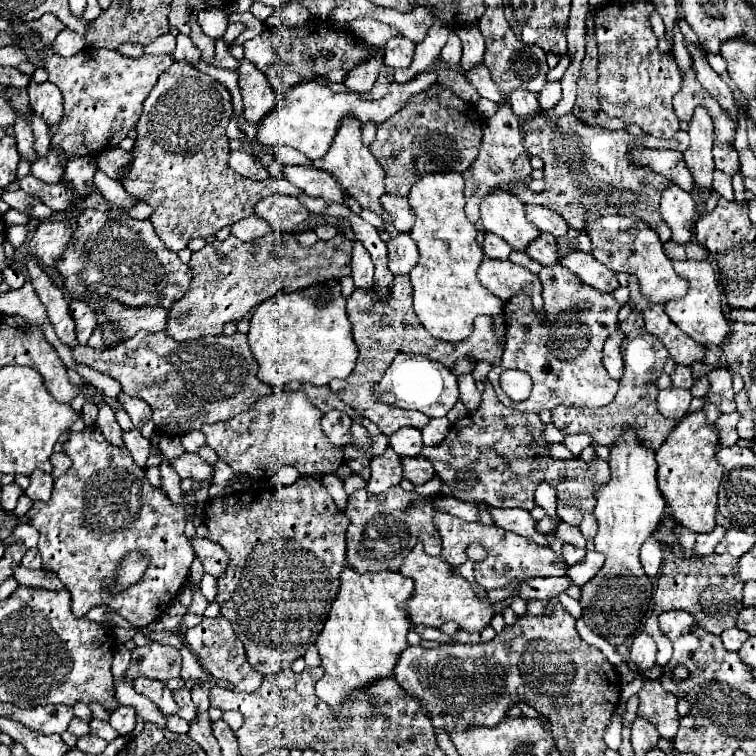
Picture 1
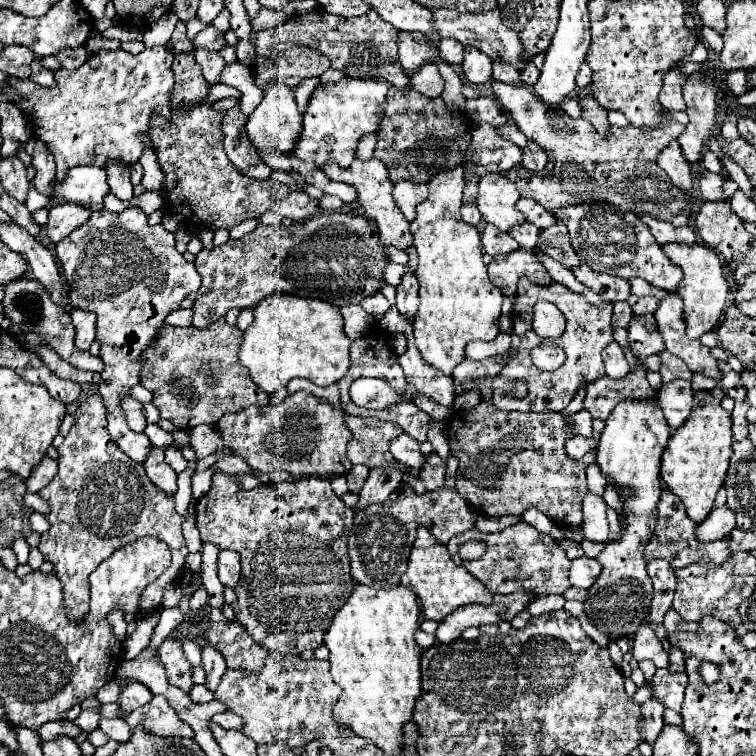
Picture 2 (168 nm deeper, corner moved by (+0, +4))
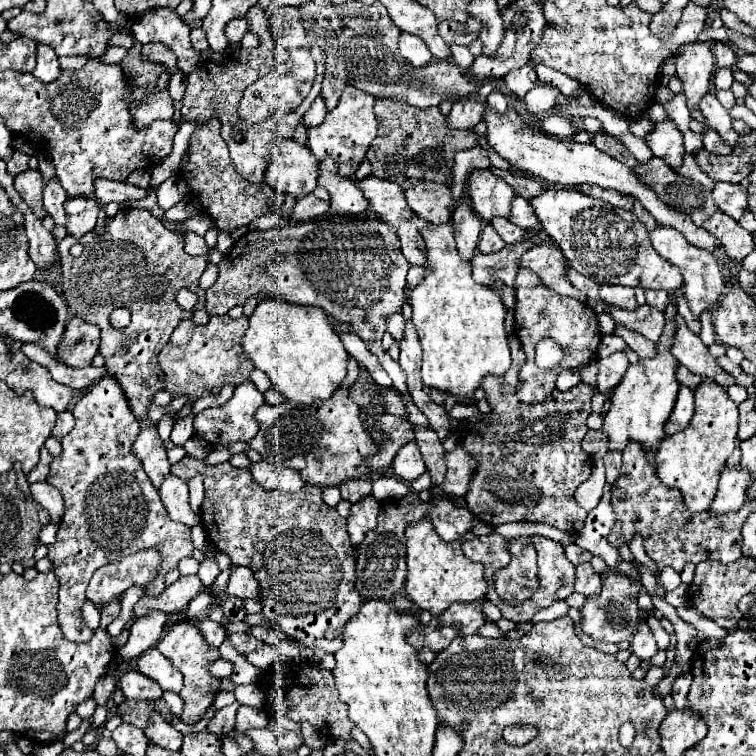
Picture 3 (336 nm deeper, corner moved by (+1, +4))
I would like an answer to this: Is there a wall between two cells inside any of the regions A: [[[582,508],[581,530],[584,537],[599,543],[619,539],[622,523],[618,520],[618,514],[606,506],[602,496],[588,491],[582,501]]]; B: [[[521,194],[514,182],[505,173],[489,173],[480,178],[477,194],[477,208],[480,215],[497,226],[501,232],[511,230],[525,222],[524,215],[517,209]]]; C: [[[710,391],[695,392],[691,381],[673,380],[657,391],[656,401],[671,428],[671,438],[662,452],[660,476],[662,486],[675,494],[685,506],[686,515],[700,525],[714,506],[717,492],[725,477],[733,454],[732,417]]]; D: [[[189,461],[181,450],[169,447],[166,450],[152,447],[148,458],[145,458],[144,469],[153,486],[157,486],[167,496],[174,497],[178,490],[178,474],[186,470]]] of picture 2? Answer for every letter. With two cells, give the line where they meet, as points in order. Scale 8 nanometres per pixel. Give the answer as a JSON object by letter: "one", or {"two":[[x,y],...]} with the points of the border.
{"A":{"two":[[607,507],[605,509],[608,524],[607,540]]},"B":"one","C":{"two":[[695,392],[692,397],[689,415],[671,433]]},"D":{"two":[[165,450],[164,460],[177,474]]}}

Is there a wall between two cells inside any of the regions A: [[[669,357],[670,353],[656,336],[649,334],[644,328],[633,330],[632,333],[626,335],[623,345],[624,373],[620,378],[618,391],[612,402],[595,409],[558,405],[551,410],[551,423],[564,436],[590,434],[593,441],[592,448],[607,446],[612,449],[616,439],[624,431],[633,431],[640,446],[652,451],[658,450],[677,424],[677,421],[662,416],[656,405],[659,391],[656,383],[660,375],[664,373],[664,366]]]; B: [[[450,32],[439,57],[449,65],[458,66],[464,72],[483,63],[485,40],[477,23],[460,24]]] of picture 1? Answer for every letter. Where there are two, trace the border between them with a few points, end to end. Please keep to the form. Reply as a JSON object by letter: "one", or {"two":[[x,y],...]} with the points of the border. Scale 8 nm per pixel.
{"A":"one","B":{"two":[[454,29],[462,47],[458,65]]}}

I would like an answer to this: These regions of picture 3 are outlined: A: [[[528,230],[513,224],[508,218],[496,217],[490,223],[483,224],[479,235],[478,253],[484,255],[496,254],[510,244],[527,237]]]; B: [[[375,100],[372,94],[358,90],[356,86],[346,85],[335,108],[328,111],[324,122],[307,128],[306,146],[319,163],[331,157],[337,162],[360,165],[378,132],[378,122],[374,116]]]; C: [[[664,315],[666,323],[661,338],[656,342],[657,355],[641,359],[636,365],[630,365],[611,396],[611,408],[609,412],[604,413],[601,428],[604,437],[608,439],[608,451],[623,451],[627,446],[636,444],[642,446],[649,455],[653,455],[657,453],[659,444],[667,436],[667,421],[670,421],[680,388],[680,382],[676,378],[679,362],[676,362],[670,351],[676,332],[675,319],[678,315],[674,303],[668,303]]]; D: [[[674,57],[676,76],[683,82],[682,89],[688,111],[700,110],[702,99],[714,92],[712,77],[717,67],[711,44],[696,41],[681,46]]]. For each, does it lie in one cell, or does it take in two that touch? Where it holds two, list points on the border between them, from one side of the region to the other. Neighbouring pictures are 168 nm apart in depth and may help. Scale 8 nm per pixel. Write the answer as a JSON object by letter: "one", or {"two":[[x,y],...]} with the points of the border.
{"A":{"two":[[490,222],[497,233],[508,244]]},"B":"one","C":"one","D":"one"}

